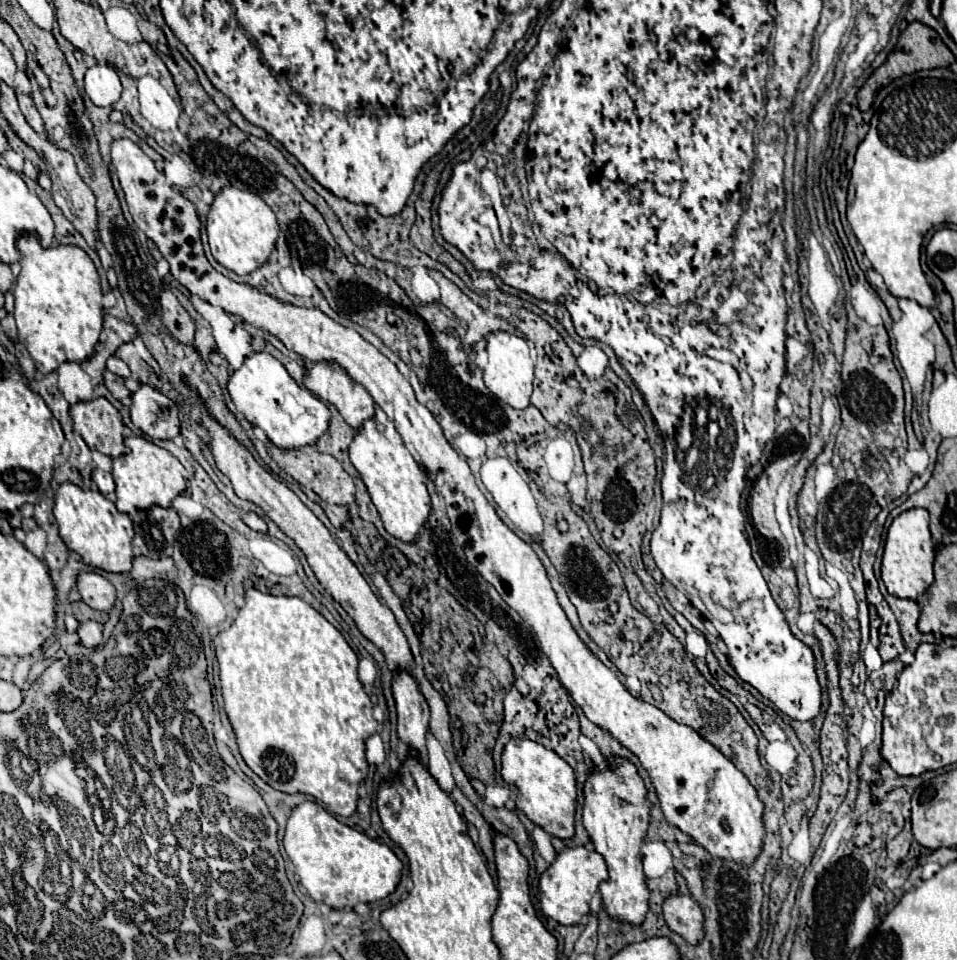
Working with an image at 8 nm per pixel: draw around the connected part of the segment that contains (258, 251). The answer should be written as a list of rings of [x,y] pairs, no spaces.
[[[223,188],[219,194],[215,194],[207,216],[207,236],[213,258],[227,270],[233,270],[235,274],[243,276],[263,266],[271,250],[275,248],[277,234],[277,218],[257,194],[243,192],[239,188]]]

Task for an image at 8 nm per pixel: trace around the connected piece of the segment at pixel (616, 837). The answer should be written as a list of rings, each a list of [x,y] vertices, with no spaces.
[[[609,760],[611,770],[595,770],[585,782],[585,804],[583,804],[583,824],[595,846],[595,852],[603,856],[609,880],[599,884],[605,912],[615,922],[625,922],[631,926],[641,926],[649,912],[649,890],[641,870],[641,842],[649,826],[649,802],[645,798],[645,784],[639,778],[635,766],[627,760]]]

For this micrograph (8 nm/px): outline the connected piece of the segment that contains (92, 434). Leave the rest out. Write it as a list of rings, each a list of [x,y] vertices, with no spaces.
[[[107,398],[77,402],[69,410],[73,430],[81,434],[91,450],[99,450],[111,458],[127,454],[123,444],[123,420],[117,408]]]

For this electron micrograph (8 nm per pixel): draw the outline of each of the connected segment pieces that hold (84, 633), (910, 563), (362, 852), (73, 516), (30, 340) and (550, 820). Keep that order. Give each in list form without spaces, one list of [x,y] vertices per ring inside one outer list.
[[[85,622],[85,624],[81,624],[79,630],[77,630],[77,636],[79,636],[81,644],[85,648],[95,650],[101,644],[101,628],[103,626],[99,622]]]
[[[911,508],[901,512],[887,530],[885,554],[881,566],[881,578],[887,586],[887,592],[897,598],[917,600],[927,586],[933,582],[933,560],[935,560],[935,542],[929,534],[929,512],[923,508]]]
[[[303,802],[293,810],[293,814],[287,820],[283,848],[289,856],[289,860],[295,864],[295,870],[299,874],[299,882],[305,886],[309,896],[315,902],[323,902],[335,910],[353,908],[359,902],[365,902],[365,904],[377,902],[377,900],[393,894],[395,888],[399,886],[399,880],[401,880],[403,864],[387,844],[381,844],[381,842],[369,838],[367,834],[357,832],[355,828],[341,824],[333,814],[329,814],[317,802]]]
[[[61,484],[55,496],[53,514],[59,524],[59,534],[69,550],[77,552],[87,566],[103,568],[105,572],[131,572],[133,560],[133,522],[121,514],[115,504],[97,490],[81,490],[75,484]]]
[[[35,236],[19,238],[21,272],[13,288],[15,322],[19,340],[31,354],[41,374],[57,370],[63,362],[83,362],[99,342],[103,328],[103,304],[99,274],[91,258],[77,246],[41,248]]]
[[[515,738],[503,750],[501,774],[505,782],[515,784],[519,788],[515,804],[519,810],[527,814],[527,818],[535,826],[543,828],[547,834],[561,840],[573,838],[575,808],[577,808],[577,780],[573,768],[561,756],[557,756],[553,750],[547,750],[537,742]]]

